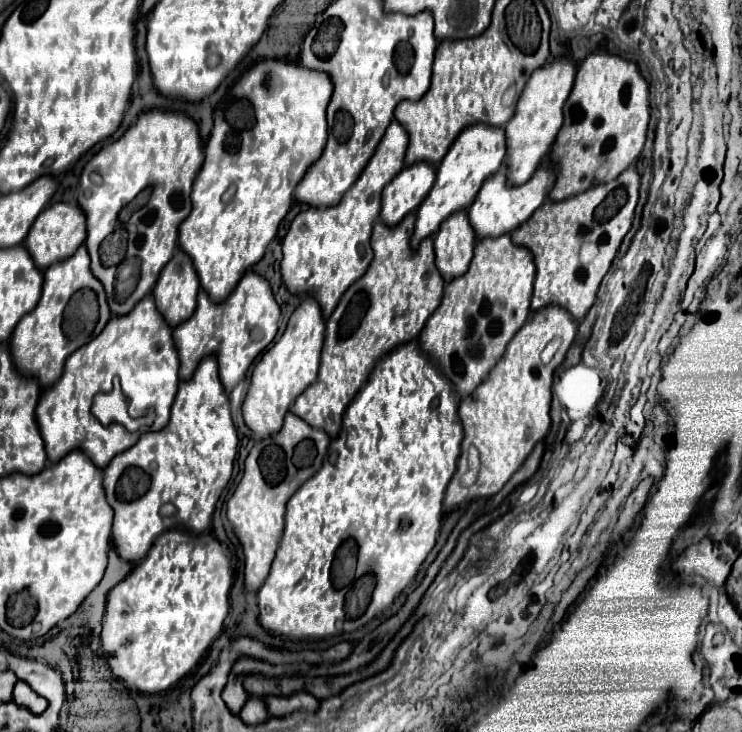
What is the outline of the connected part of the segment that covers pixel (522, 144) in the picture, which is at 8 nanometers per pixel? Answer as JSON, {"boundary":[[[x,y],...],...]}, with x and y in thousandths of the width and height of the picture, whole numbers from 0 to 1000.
{"boundary":[[[751,81],[751,83],[732,89],[713,105],[713,111],[702,127],[702,135],[694,146],[694,157],[681,171],[683,253],[699,253],[699,250],[713,247],[718,242],[718,236],[724,234],[724,228],[729,225],[729,220],[737,214],[737,209],[745,198],[745,190],[751,187],[751,179],[756,176],[756,168],[759,168],[759,143],[772,119],[775,97],[778,94],[767,81]]]}

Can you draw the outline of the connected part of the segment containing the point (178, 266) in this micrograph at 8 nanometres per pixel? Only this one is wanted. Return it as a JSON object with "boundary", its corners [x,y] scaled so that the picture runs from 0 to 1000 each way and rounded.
{"boundary":[[[244,340],[236,343],[233,354],[217,370],[214,384],[206,395],[206,408],[212,425],[225,436],[225,444],[233,449],[239,441],[255,436],[263,425],[268,400],[268,378],[260,370],[257,354],[249,351]]]}

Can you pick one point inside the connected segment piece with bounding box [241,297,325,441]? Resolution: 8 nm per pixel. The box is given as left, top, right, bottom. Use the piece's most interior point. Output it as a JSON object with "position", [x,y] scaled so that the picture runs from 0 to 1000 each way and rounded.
{"position":[392,497]}

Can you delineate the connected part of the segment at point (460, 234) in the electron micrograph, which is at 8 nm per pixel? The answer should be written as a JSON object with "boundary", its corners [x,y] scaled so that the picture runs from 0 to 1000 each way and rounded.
{"boundary":[[[629,291],[608,294],[605,299],[597,302],[594,313],[586,318],[584,324],[586,362],[597,376],[600,387],[621,378],[629,370],[640,337],[637,324],[640,321],[632,310]]]}

